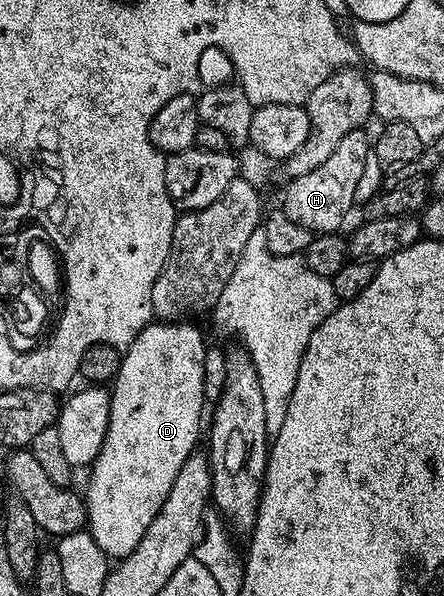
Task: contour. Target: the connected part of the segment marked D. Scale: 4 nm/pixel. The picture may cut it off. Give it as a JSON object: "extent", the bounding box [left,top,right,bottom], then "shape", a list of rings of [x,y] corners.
{"extent":[86,321,206,561],"shape":[[[153,321],[149,323],[147,327],[140,330],[138,337],[134,337],[127,344],[120,361],[120,367],[110,383],[111,399],[108,432],[105,434],[101,451],[90,466],[92,476],[88,479],[88,495],[86,494],[86,506],[88,508],[86,530],[88,534],[94,537],[94,541],[98,541],[98,549],[102,549],[105,555],[116,561],[125,559],[130,553],[134,553],[134,549],[138,545],[138,541],[142,541],[146,529],[150,529],[150,521],[154,521],[154,517],[158,517],[170,489],[174,489],[174,477],[178,477],[178,469],[182,469],[182,465],[186,465],[188,458],[197,450],[196,442],[200,439],[200,418],[203,417],[204,407],[206,407],[203,385],[203,357],[206,341],[204,341],[203,333],[192,323],[195,322]]]}

